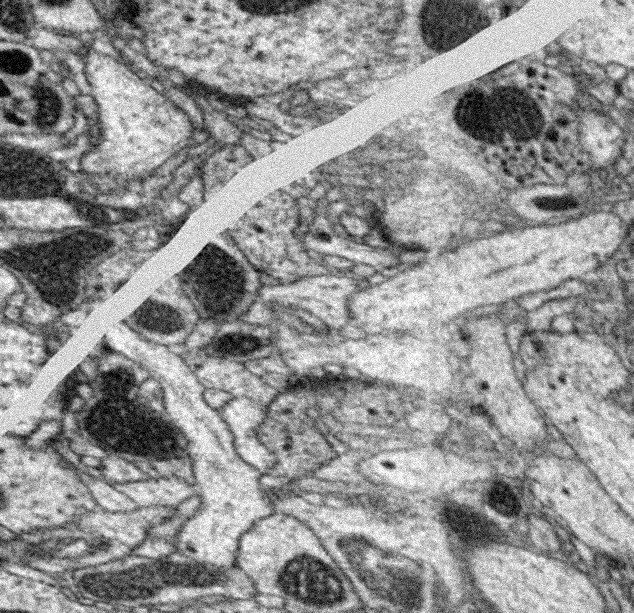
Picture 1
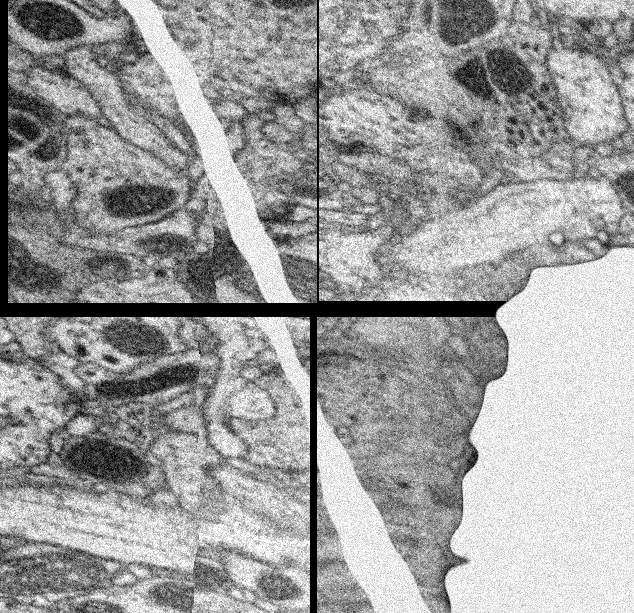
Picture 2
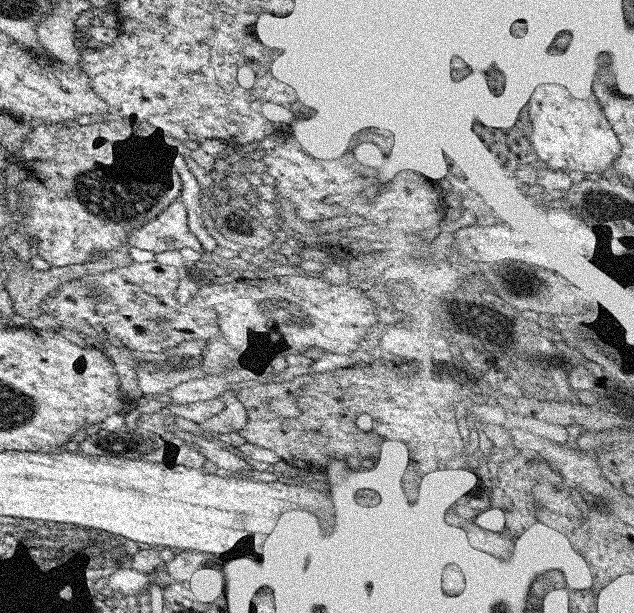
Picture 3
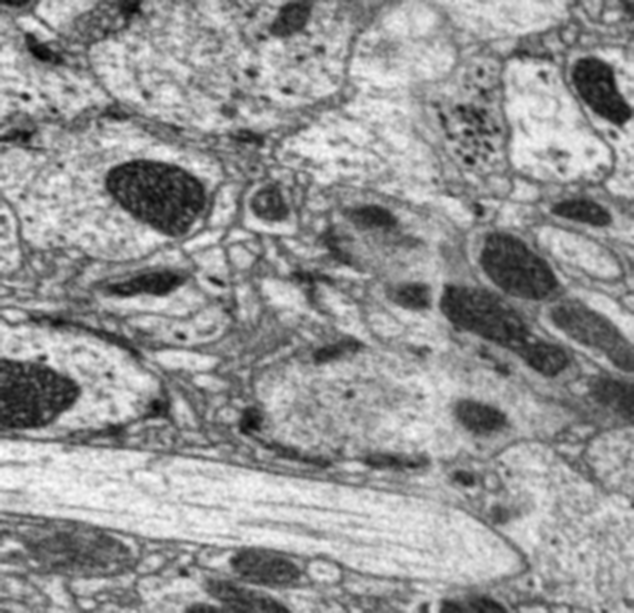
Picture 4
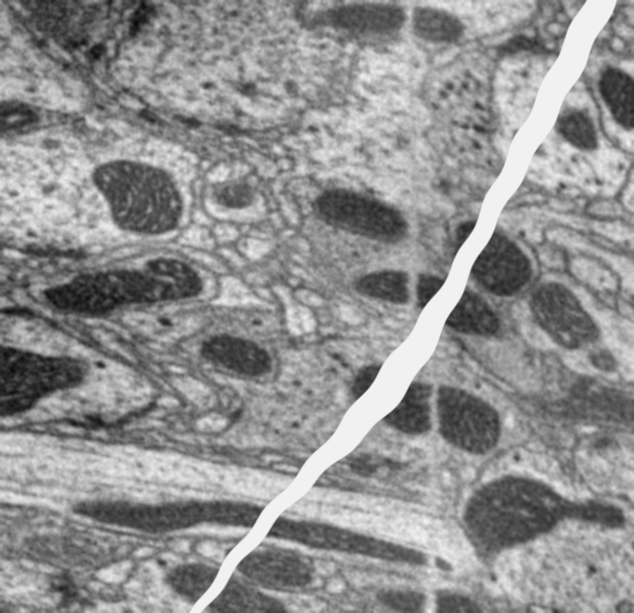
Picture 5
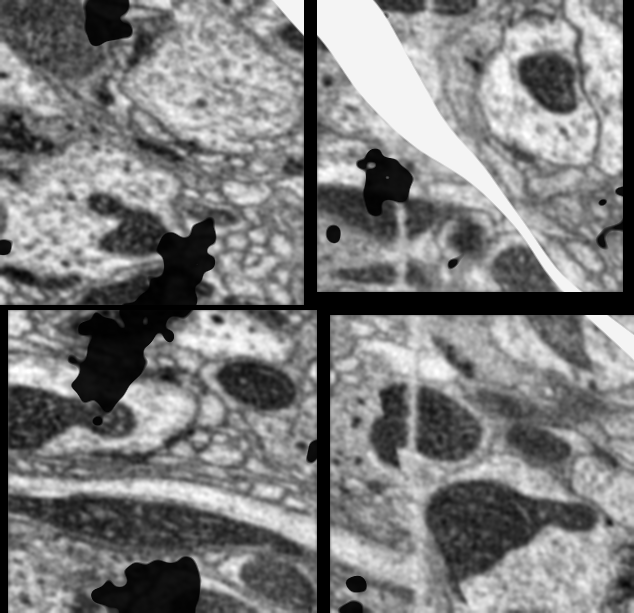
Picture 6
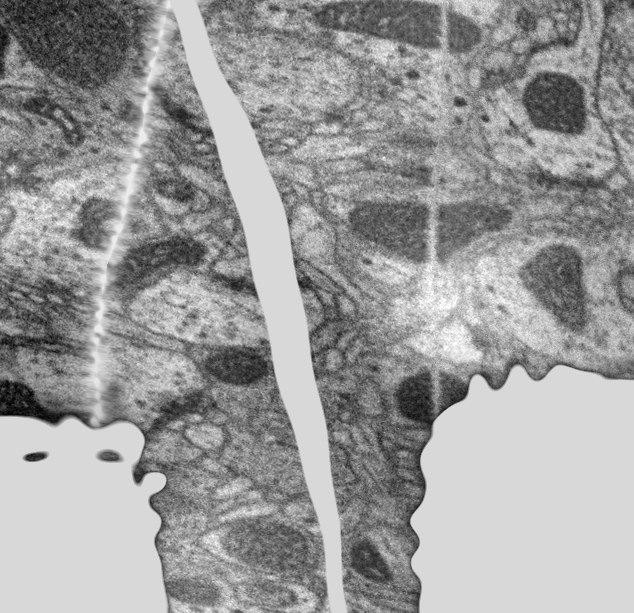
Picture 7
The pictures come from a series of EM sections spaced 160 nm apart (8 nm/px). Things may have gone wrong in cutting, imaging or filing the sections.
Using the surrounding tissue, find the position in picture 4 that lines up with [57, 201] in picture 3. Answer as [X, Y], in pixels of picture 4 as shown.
[90, 196]

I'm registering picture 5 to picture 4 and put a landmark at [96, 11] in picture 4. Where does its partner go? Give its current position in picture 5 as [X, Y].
[101, 8]

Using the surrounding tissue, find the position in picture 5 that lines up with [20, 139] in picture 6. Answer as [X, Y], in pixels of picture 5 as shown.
[29, 120]

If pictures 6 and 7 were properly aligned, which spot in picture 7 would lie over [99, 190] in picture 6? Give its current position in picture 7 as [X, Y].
[101, 186]

